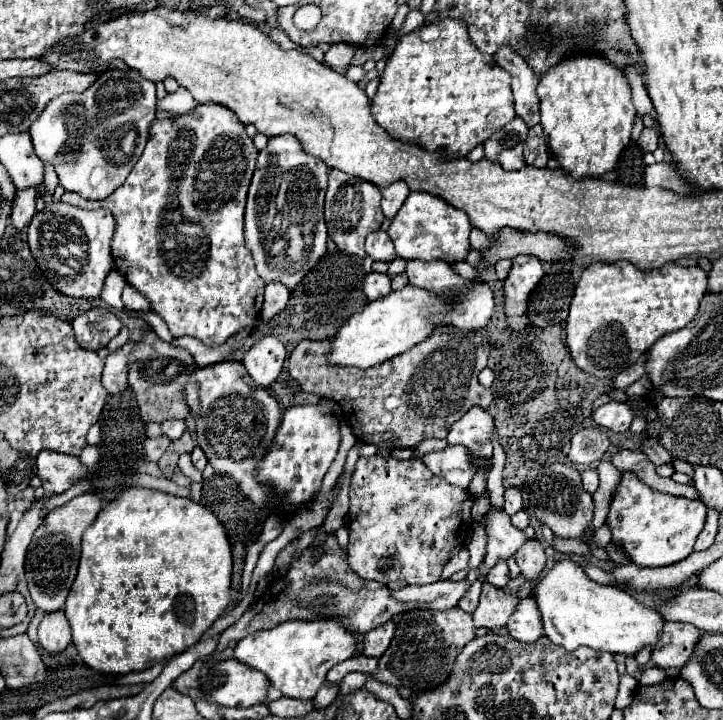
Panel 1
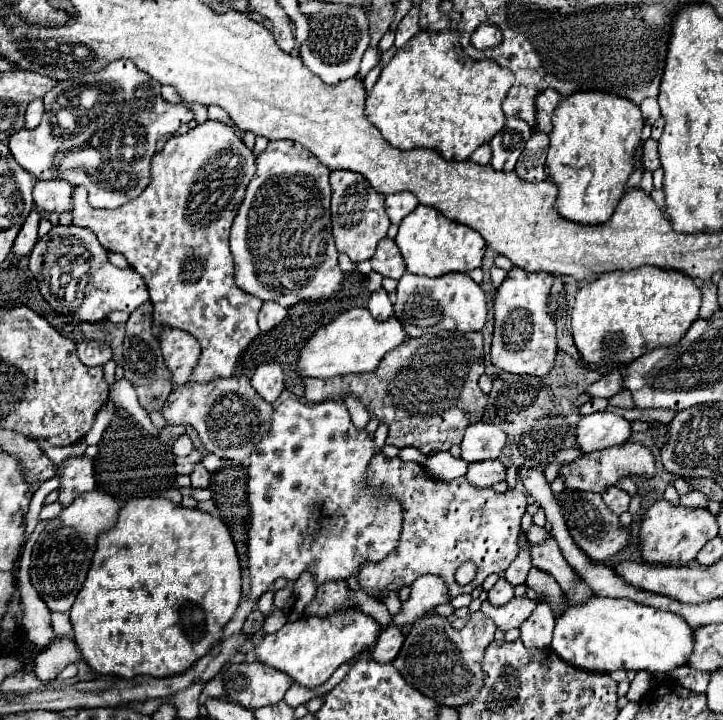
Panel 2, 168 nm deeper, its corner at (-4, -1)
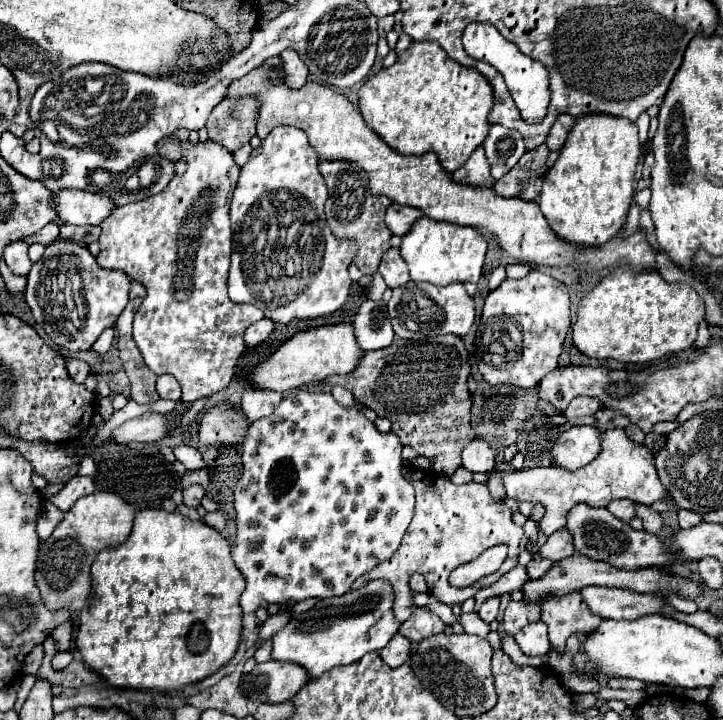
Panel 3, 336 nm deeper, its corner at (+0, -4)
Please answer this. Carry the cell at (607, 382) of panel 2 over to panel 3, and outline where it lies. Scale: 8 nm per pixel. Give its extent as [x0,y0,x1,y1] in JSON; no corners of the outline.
[565,396,599,418]

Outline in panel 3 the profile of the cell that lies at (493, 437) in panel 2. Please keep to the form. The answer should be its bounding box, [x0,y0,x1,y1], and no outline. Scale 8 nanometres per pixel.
[463,440,495,472]

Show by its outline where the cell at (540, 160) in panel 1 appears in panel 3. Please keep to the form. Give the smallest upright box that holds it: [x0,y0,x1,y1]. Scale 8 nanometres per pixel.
[493,144,549,200]

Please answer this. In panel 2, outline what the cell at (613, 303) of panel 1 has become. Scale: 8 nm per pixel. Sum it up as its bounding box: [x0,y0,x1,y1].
[571,267,701,369]

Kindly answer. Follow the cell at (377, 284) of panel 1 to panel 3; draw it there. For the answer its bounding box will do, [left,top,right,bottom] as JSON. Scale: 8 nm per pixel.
[353,300,393,352]

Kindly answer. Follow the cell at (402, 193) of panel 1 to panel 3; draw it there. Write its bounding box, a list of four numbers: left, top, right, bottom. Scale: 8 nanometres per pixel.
[385,204,423,236]

